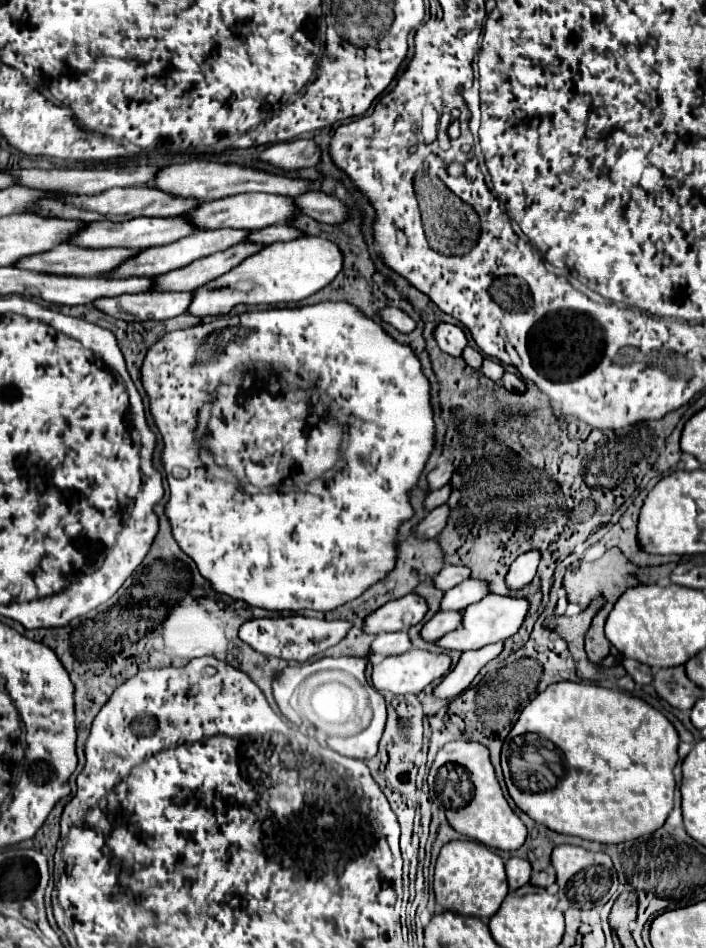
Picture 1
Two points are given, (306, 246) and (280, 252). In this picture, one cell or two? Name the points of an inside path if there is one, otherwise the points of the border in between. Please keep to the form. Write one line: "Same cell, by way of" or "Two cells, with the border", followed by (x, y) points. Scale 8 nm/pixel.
Same cell, by way of (296, 254)

